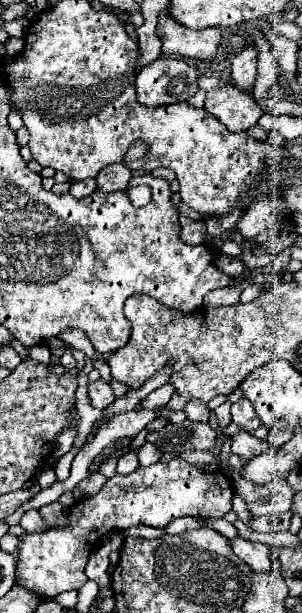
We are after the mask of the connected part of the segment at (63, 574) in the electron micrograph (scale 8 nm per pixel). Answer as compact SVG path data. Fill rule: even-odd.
M174 458L168 464L152 464L148 468L138 468L132 474L116 474L114 478L110 478L102 490L96 496L84 498L78 504L70 506L70 524L64 530L46 530L40 534L24 534L20 540L20 552L18 552L18 562L16 562L16 580L30 588L36 590L44 596L58 596L60 592L66 590L78 590L88 578L86 578L86 562L88 556L94 548L94 542L98 542L104 534L108 534L110 530L126 530L130 526L168 526L174 518L180 516L196 516L196 518L224 518L226 512L232 510L232 496L234 496L234 488L232 488L232 480L230 476L226 476L224 472L216 470L216 472L200 472L194 464L188 464L182 458Z

